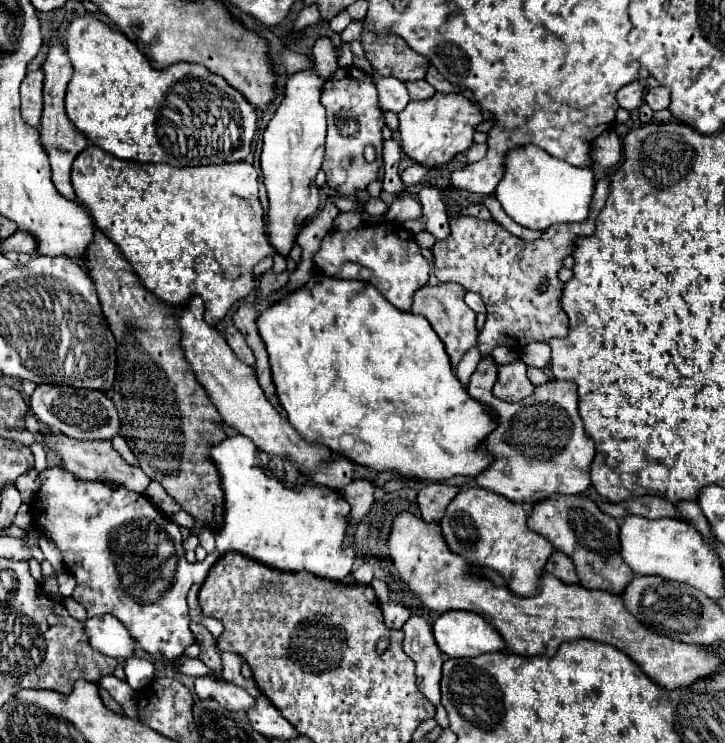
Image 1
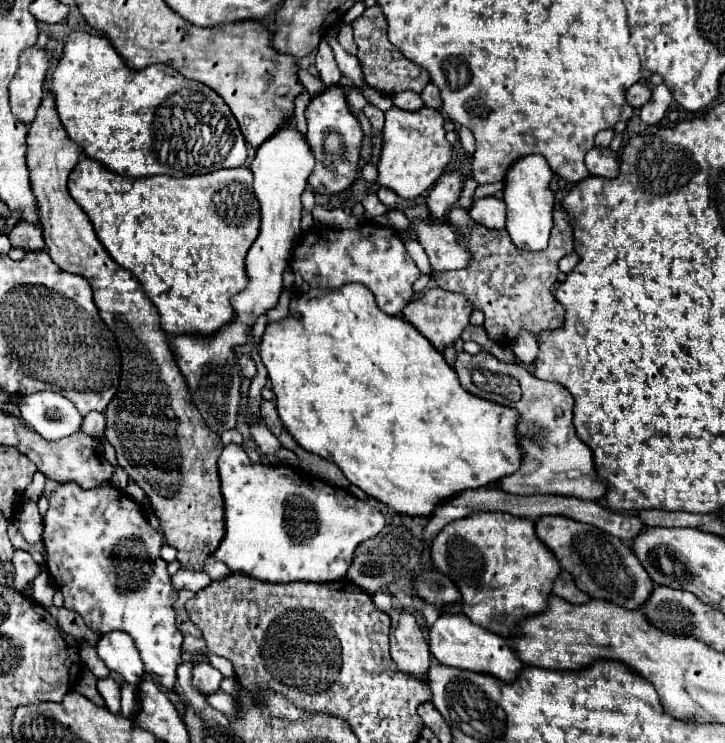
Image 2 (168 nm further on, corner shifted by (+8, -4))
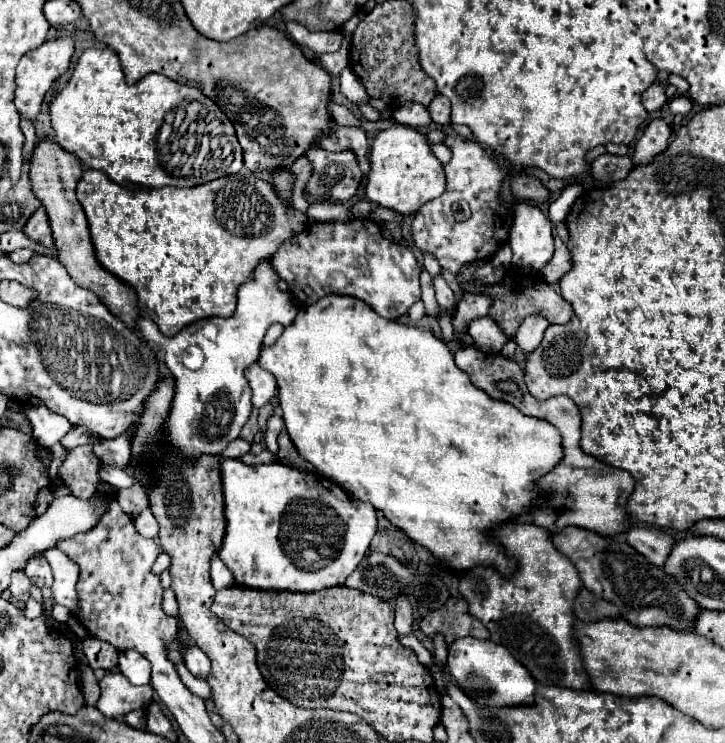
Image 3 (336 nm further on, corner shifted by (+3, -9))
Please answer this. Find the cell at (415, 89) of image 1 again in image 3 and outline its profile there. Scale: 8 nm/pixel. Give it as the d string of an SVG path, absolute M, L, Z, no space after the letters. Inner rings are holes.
M405 102L401 108L393 110L393 118L401 124L409 124L409 126L415 126L415 128L431 124L429 110L423 104L417 104L417 102Z

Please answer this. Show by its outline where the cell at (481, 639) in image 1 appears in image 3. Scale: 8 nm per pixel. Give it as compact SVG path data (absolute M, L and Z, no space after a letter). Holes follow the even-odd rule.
M465 636L449 644L447 648L447 670L457 680L463 692L467 692L481 706L515 706L515 704L533 704L535 680L529 676L527 668L517 662L505 646L499 646L491 640L479 640Z

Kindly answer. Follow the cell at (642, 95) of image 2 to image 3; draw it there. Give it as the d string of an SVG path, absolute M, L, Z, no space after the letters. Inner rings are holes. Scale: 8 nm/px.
M651 84L645 92L643 92L643 106L647 112L655 112L665 104L667 96L665 96L665 88L661 84Z

